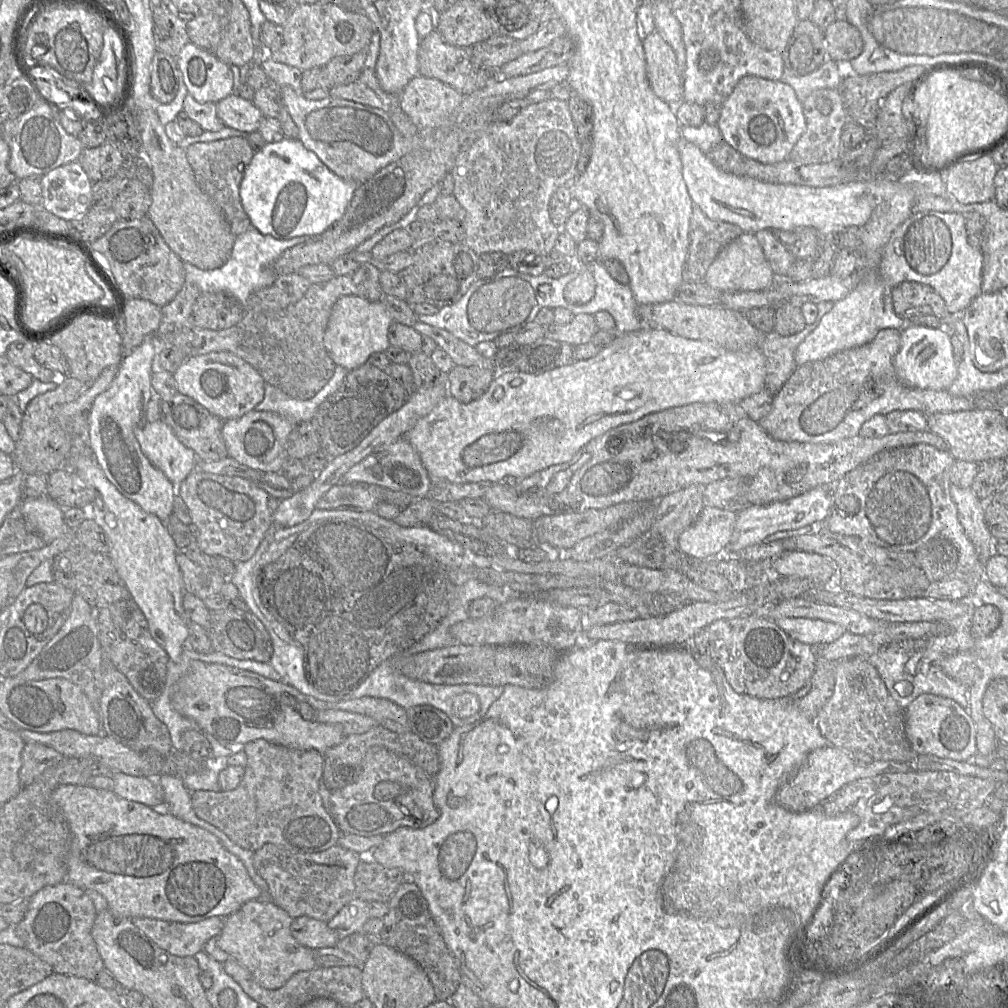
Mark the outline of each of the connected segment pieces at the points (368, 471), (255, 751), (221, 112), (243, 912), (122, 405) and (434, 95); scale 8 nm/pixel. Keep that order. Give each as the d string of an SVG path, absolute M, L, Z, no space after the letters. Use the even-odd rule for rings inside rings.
M401 437L392 443L376 447L371 454L346 472L341 483L366 483L404 492L414 498L425 498L432 479L414 446L405 437Z
M256 739L245 744L247 756L245 775L241 783L231 791L191 792L191 805L195 814L224 832L240 847L256 851L266 843L300 853L317 853L338 844L341 831L329 811L324 807L319 793L319 781L323 776L324 755L317 750L298 750Z
M237 93L217 102L216 112L226 127L243 132L258 130L264 117L252 101L241 98Z
M250 900L224 919L217 946L244 966L261 987L278 989L295 973L318 967L312 949L293 938L292 922L293 918L274 902Z
M157 332L146 337L137 348L125 352L111 385L96 397L89 412L90 445L98 465L108 480L126 498L145 512L166 522L172 514L175 485L157 469L142 452L134 429L145 426L146 409L154 395L151 379L157 370Z
M418 74L401 92L400 109L418 129L430 129L449 122L462 99L451 86Z

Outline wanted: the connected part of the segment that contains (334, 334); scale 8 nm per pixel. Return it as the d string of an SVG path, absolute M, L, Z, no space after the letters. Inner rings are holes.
M343 296L332 309L324 345L336 365L353 370L367 363L374 353L388 349L388 332L393 321L383 301L373 302L358 296Z

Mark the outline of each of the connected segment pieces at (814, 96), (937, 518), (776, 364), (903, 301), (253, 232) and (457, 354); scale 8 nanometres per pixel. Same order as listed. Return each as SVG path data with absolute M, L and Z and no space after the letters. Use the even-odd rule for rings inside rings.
M832 88L815 90L802 102L802 106L806 128L791 150L787 160L810 165L824 164L840 159L843 154L841 133L848 121L841 91Z
M919 443L910 446L883 450L866 462L846 473L831 488L832 505L826 519L817 525L819 532L834 535L857 536L894 552L912 552L933 538L950 541L958 550L957 569L953 576L966 576L976 571L979 560L975 547L967 538L958 519L955 503L950 495L950 470L955 458L948 450ZM853 495L858 498L860 508L856 513L848 513L843 505L843 497Z
M817 302L818 313L812 324L791 336L781 336L775 331L760 334L760 350L767 358L767 376L765 388L776 395L787 382L797 365L794 353L799 344L816 328L821 318L831 310L835 302Z
M904 281L891 289L894 311L909 320L921 315L945 316L946 305L943 298L929 285Z
M252 224L248 229L241 235L236 237L232 252L228 261L220 268L214 270L201 270L190 263L183 262L185 271L185 281L197 284L201 292L206 293L225 293L236 298L245 308L246 312L246 301L256 291L268 287L274 283L278 278L278 275L273 270L272 263L288 248L291 248L297 244L300 244L310 237L315 236L299 236L291 239L277 239L271 235L262 234Z
M417 321L413 328L423 336L432 338L440 348L450 355L455 365L478 366L494 370L494 359L485 358L475 347L458 339L447 330L425 324L421 321Z

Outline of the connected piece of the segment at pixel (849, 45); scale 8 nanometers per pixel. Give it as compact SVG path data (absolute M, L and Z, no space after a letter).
M838 17L824 30L828 59L851 61L863 51L864 43L859 30L844 17Z

